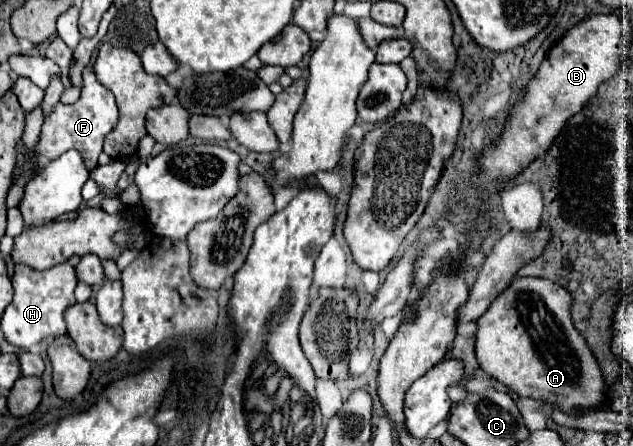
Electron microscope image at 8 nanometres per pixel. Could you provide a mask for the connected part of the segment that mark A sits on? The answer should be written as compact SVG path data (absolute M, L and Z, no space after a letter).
M517 278L477 320L477 360L481 370L521 398L557 406L565 414L589 412L605 402L607 382L599 362L571 320L573 298L543 278Z

